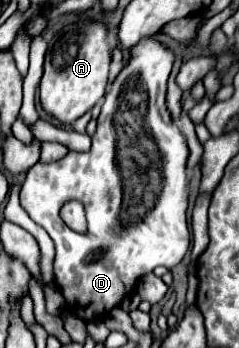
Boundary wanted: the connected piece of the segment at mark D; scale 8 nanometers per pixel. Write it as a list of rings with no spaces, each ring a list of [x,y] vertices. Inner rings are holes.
[[[144,36],[142,40],[138,40],[138,44],[132,48],[130,52],[130,60],[128,64],[124,66],[124,70],[118,74],[118,78],[110,84],[106,96],[104,96],[104,104],[102,104],[102,112],[98,116],[98,132],[92,136],[92,148],[90,152],[68,152],[64,158],[56,160],[56,162],[38,162],[34,164],[34,168],[30,168],[30,172],[26,174],[26,180],[22,184],[22,190],[20,190],[20,204],[24,206],[24,210],[30,214],[30,218],[40,224],[48,234],[50,238],[54,240],[56,244],[56,258],[54,258],[54,276],[56,276],[56,284],[66,300],[66,306],[70,312],[74,312],[76,316],[80,316],[82,320],[92,320],[102,314],[108,314],[112,308],[120,306],[120,300],[126,296],[126,294],[132,294],[134,288],[136,288],[136,282],[140,276],[144,274],[150,274],[156,266],[166,266],[168,270],[174,268],[186,254],[188,250],[188,244],[190,244],[190,232],[188,232],[188,222],[186,222],[186,208],[188,208],[188,188],[186,188],[186,158],[188,158],[188,148],[186,148],[186,140],[184,136],[180,134],[180,130],[172,124],[172,118],[166,110],[166,104],[164,104],[164,96],[166,96],[166,80],[170,76],[170,70],[172,70],[172,62],[174,62],[174,54],[172,50],[158,42],[156,38],[152,36]],[[68,200],[80,200],[86,208],[86,218],[88,218],[88,232],[86,234],[78,234],[74,230],[70,230],[62,218],[58,216],[60,212],[60,206]]]

